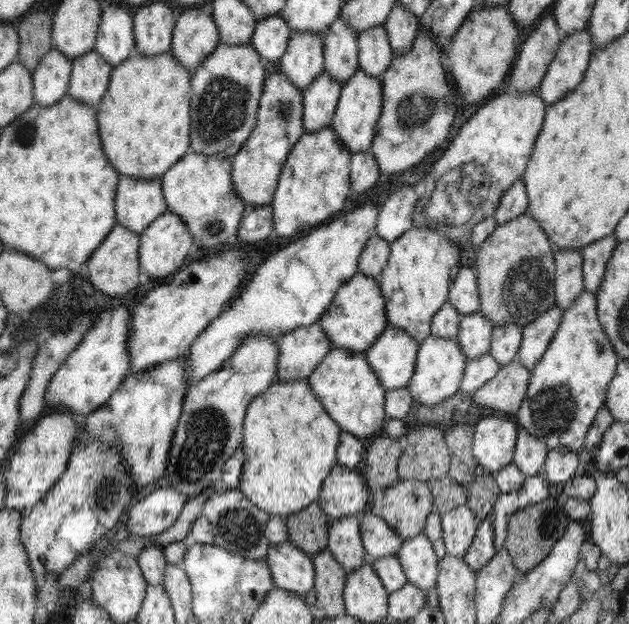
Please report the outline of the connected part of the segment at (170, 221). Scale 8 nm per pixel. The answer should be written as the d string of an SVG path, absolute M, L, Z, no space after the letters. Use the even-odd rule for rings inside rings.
M169 210L154 219L140 233L139 239L139 264L155 283L170 279L174 272L187 264L187 254L194 243L194 237L189 233L183 220Z

